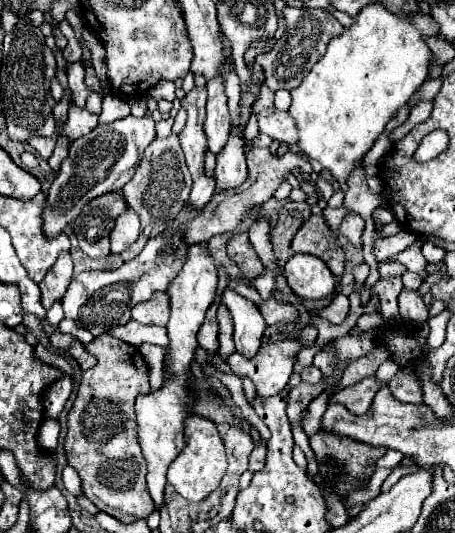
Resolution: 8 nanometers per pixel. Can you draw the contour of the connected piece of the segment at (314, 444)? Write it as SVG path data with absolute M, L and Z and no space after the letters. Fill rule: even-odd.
M320 431L310 439L310 447L316 455L320 477L334 487L342 503L346 503L346 495L350 491L362 489L368 483L368 479L376 471L376 461L386 453L386 447L372 447L358 441L348 441L348 437L332 437L332 433L320 433Z

